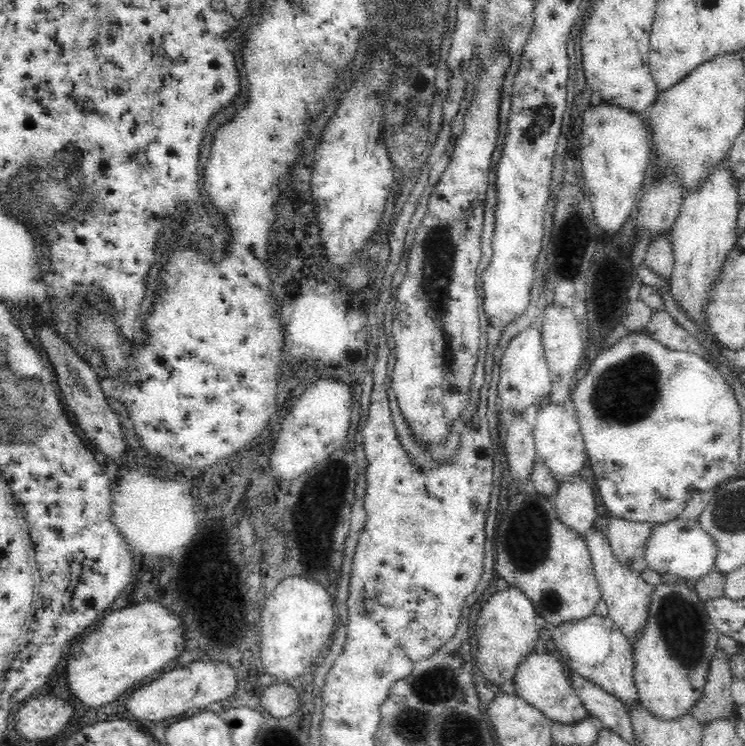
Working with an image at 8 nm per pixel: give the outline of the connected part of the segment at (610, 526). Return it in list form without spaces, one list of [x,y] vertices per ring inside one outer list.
[[[608,517],[606,520],[610,522],[604,522],[604,526],[601,526],[602,533],[615,559],[622,566],[641,573],[646,568],[643,557],[644,543],[653,523],[634,522],[616,517]]]

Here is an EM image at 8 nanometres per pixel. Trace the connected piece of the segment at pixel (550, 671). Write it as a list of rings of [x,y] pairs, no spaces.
[[[547,650],[542,653],[534,651],[518,667],[513,688],[518,697],[539,710],[548,720],[574,726],[574,724],[584,722],[591,714],[583,705],[581,698],[576,696],[576,691],[572,688],[569,678],[566,677],[563,666],[564,664],[556,654]]]

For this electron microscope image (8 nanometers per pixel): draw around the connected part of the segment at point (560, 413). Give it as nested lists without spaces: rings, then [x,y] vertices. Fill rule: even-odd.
[[[547,404],[539,407],[533,424],[533,434],[536,441],[536,453],[539,460],[552,473],[553,479],[560,485],[572,482],[575,477],[587,469],[587,453],[581,428],[575,415],[567,405],[555,406]]]

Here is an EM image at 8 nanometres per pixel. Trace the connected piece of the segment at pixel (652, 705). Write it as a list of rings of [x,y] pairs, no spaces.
[[[665,580],[654,587],[648,622],[632,644],[634,682],[641,706],[658,720],[678,720],[704,698],[711,660],[716,654],[720,633],[708,618],[702,600],[686,583]]]

